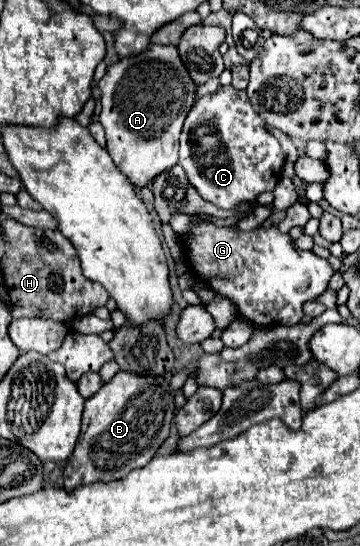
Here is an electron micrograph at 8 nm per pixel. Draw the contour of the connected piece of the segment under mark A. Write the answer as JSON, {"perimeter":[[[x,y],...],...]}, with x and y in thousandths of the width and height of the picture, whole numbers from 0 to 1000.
{"perimeter":[[[417,82],[389,101],[333,108],[300,123],[272,163],[283,167],[278,225],[294,240],[300,280],[372,342],[411,339],[433,321],[494,299],[494,251],[544,185],[544,156],[489,82]]]}

